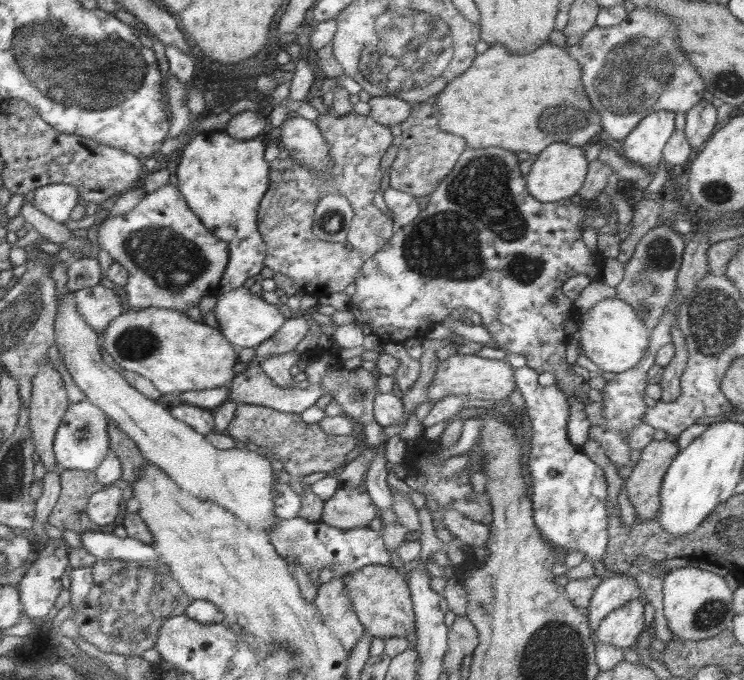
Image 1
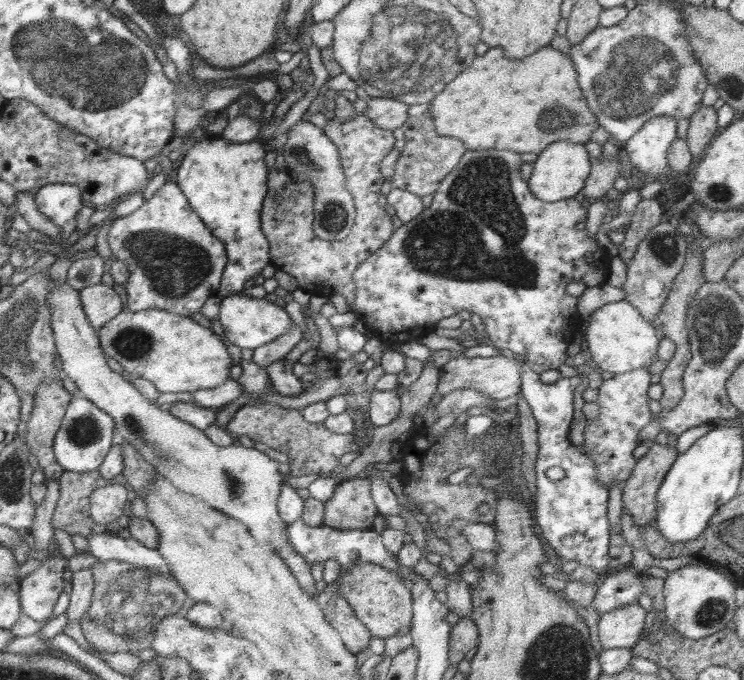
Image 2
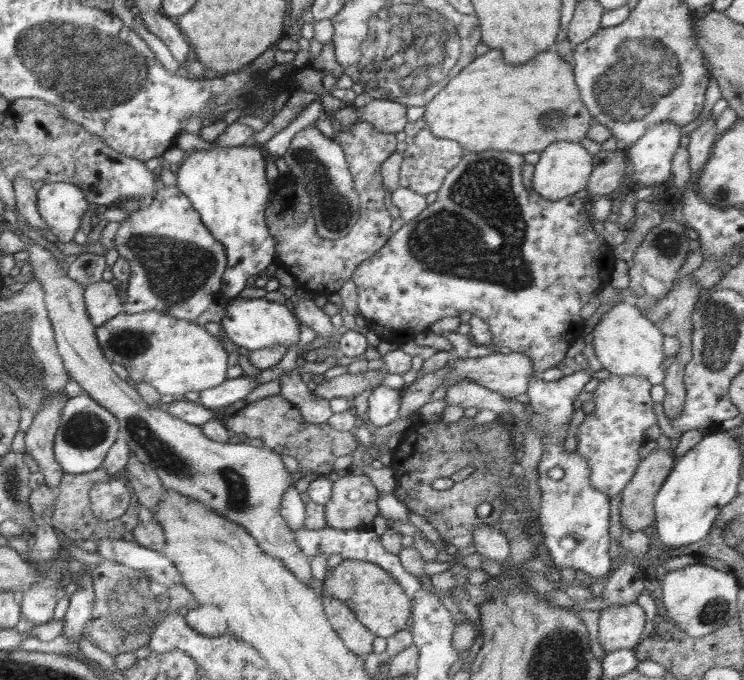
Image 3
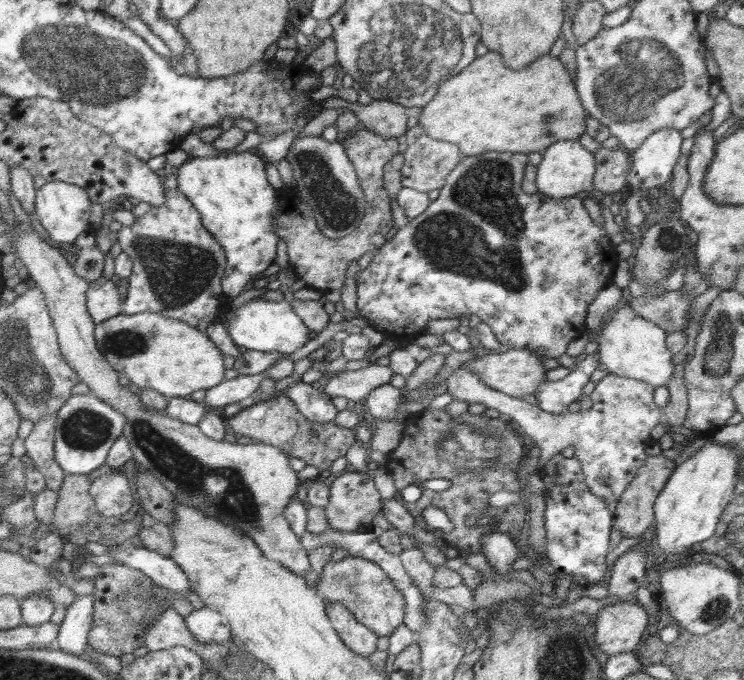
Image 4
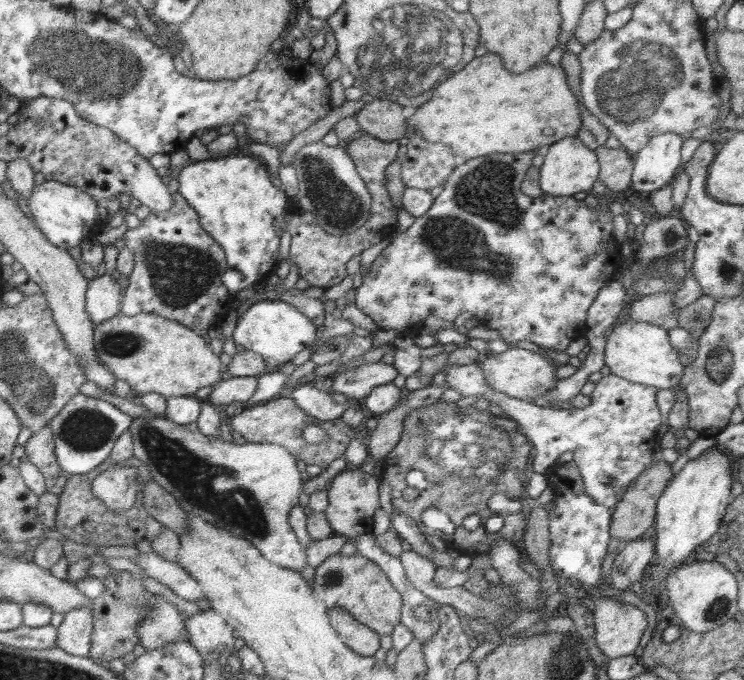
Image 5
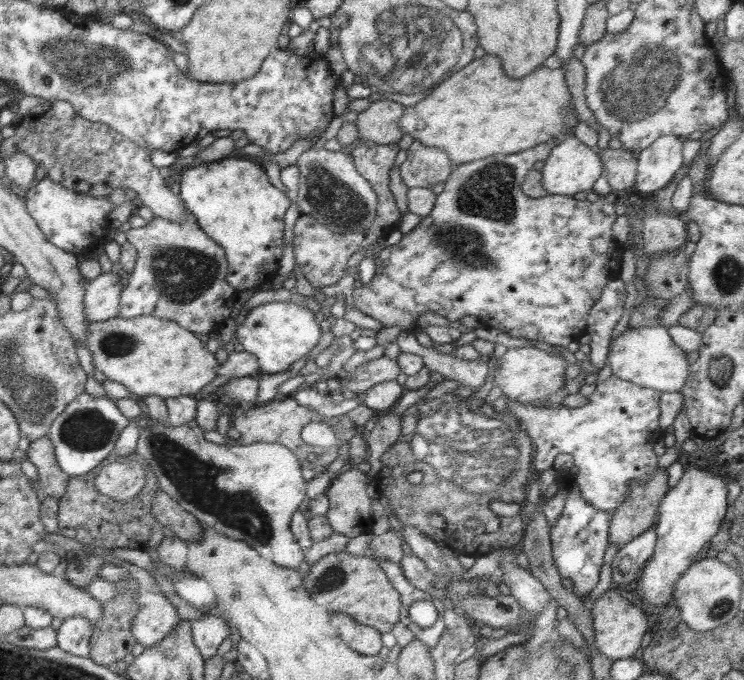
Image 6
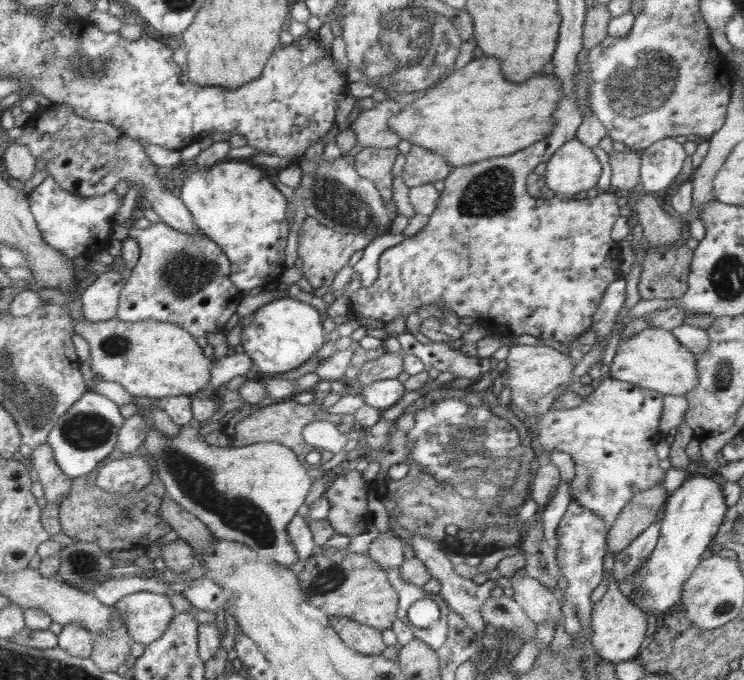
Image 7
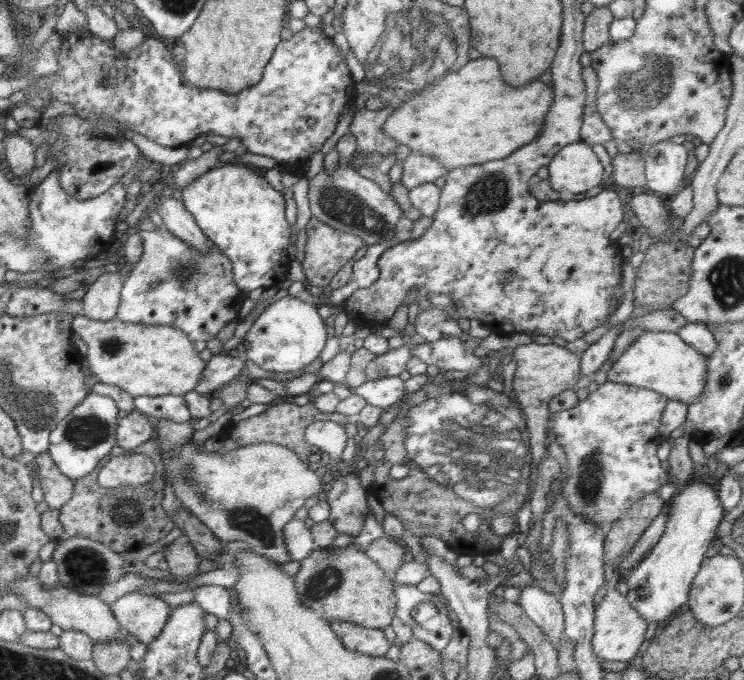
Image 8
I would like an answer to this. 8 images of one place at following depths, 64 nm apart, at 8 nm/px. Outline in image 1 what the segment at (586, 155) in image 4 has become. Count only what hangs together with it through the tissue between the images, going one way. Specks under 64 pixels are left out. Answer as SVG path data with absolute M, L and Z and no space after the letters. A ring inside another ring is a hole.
M554 142L535 157L530 172L526 174L526 188L539 202L562 201L578 194L588 172L589 162L583 147L570 146L565 142Z

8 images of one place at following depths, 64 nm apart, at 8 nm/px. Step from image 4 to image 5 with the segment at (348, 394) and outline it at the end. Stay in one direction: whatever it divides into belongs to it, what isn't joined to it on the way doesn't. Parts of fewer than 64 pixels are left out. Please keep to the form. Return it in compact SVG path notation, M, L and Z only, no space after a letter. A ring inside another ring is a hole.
M376 361L350 369L341 369L332 375L331 392L348 395L352 399L364 399L378 385L392 383L398 369L392 364Z

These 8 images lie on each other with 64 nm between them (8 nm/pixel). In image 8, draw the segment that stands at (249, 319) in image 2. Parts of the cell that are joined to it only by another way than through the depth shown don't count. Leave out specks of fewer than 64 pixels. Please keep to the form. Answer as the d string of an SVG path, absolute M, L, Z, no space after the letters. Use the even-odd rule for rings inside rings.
M283 297L268 305L252 324L240 344L244 358L252 359L260 368L270 372L296 372L304 370L314 360L328 340L326 324L317 308L296 297Z

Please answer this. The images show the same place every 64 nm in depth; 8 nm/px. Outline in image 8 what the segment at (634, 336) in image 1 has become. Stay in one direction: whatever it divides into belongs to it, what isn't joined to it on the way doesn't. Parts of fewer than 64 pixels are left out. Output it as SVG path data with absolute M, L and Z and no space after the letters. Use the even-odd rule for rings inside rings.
M644 331L624 352L616 358L607 373L607 380L653 390L669 400L684 405L695 402L706 386L707 355L699 353L684 342L678 333L666 331Z

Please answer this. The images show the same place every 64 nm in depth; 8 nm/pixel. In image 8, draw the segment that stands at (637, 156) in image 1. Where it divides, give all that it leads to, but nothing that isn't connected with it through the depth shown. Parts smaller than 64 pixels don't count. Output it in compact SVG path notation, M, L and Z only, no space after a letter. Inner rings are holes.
M660 141L643 149L642 154L646 175L644 189L668 200L689 184L686 179L689 151L683 145Z

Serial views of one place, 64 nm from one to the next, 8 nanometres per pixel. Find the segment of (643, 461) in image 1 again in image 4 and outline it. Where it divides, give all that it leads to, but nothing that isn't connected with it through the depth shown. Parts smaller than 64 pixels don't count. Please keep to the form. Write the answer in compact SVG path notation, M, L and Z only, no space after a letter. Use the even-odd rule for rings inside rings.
M650 456L642 469L638 470L637 476L630 482L630 485L624 490L622 497L613 505L613 526L622 536L636 538L641 536L655 524L654 502L664 489L666 482L675 470L675 462L659 456Z

